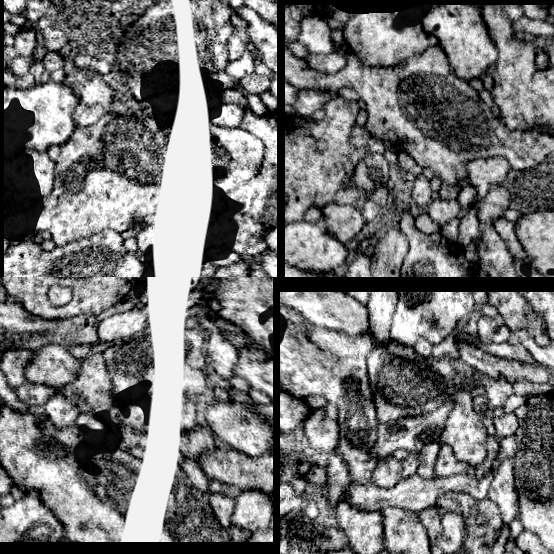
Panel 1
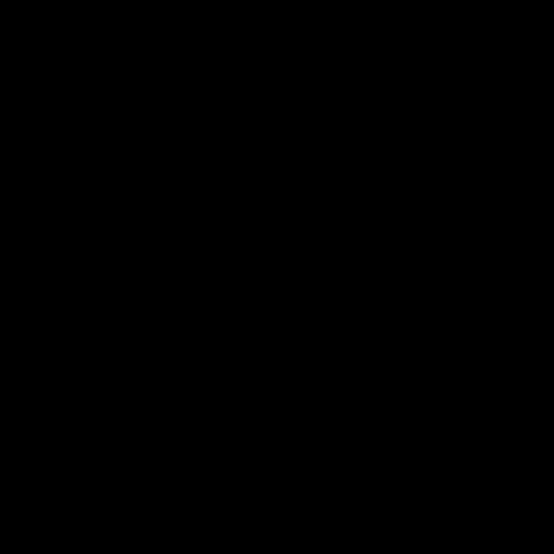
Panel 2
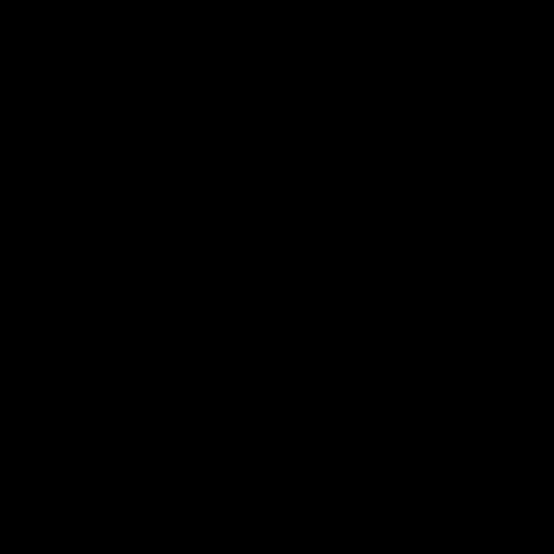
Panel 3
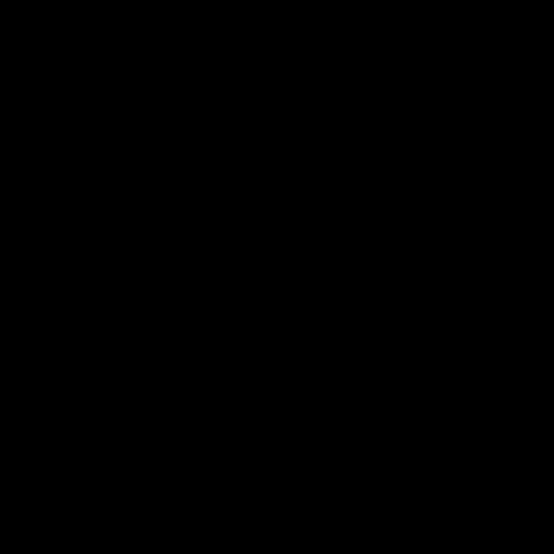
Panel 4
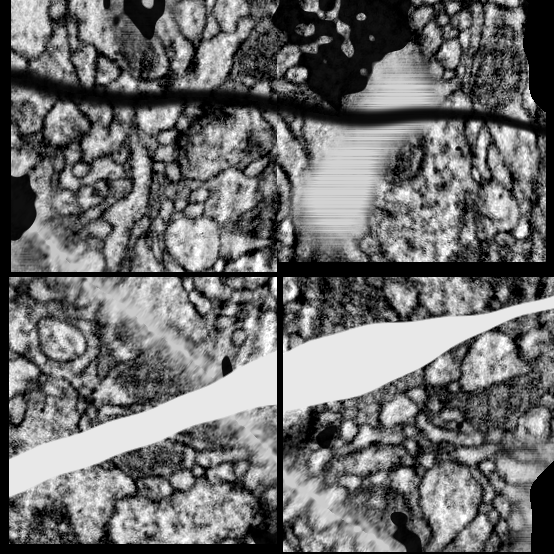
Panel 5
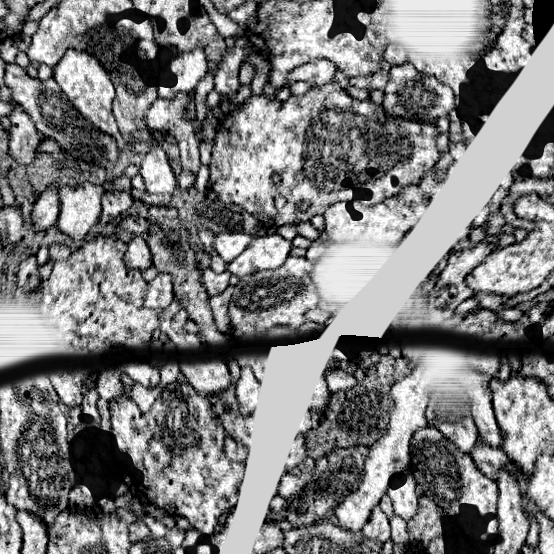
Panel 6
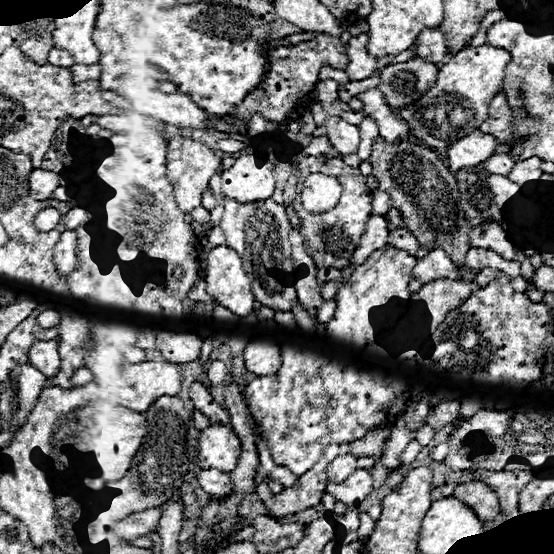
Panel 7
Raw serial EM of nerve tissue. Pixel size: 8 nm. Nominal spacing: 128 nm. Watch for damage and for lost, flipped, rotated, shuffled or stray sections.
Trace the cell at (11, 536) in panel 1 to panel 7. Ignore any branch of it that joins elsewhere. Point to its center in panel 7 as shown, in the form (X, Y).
(457, 104)

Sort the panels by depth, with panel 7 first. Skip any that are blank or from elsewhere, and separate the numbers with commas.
7, 6, 5, 1

